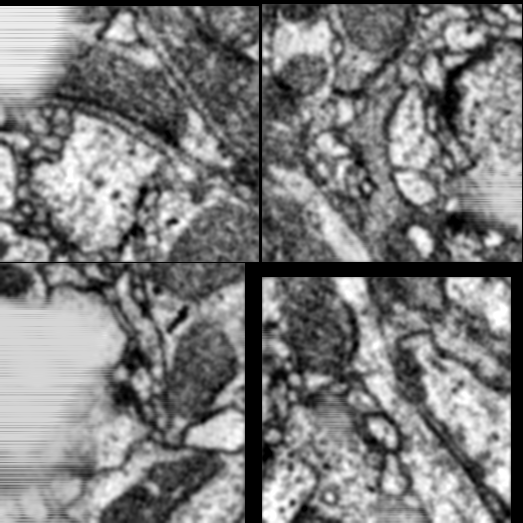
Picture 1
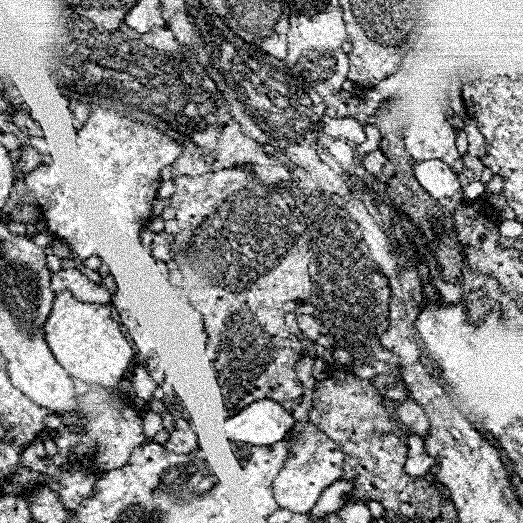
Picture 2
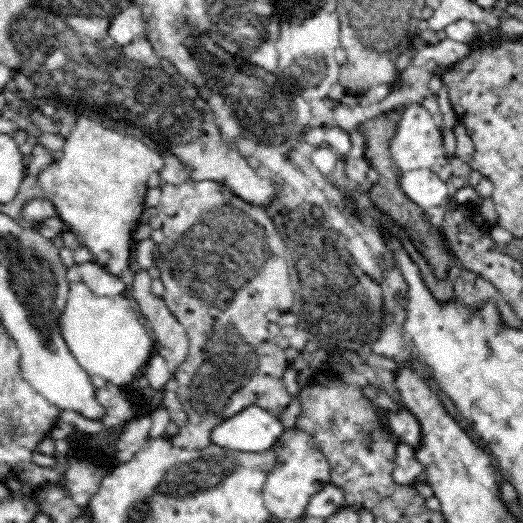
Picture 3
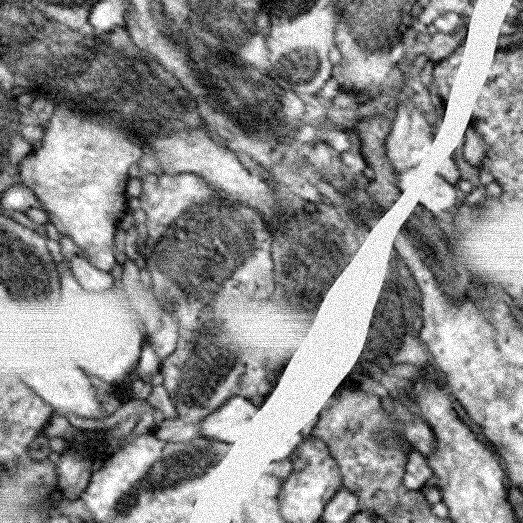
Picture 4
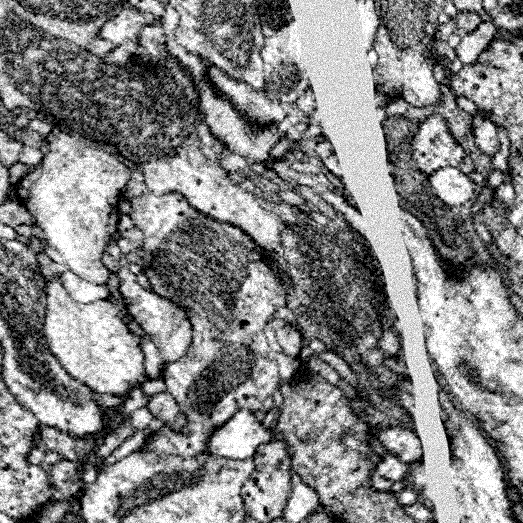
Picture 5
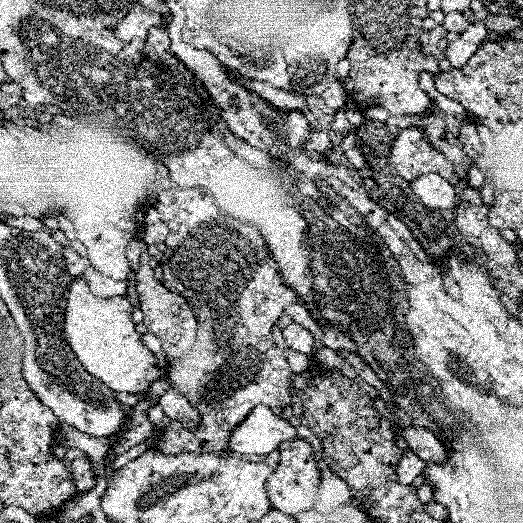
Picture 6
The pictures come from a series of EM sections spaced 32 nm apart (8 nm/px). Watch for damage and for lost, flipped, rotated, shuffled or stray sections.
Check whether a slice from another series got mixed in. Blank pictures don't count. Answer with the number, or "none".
none

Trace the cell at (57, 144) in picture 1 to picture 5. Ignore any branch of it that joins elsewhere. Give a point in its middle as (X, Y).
(30, 155)

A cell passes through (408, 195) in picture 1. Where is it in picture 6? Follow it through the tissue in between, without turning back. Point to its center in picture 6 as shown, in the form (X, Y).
(433, 191)

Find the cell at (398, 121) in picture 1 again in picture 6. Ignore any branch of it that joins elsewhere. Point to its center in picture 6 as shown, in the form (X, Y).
(411, 155)

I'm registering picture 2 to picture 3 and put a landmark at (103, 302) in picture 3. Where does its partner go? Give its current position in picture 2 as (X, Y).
(87, 311)

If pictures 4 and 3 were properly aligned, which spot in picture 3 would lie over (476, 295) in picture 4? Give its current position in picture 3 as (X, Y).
(465, 289)

